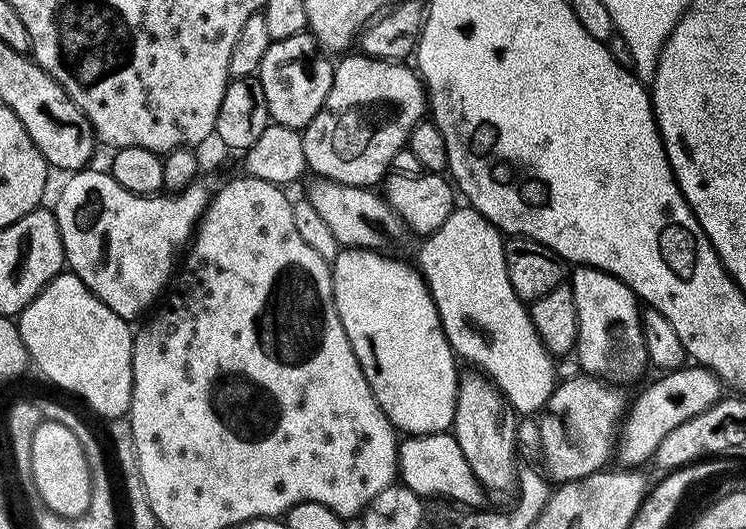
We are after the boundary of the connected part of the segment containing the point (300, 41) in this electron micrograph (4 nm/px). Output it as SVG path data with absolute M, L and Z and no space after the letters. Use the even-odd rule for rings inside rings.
M308 32L294 34L294 38L274 40L266 50L266 58L262 58L258 79L262 94L266 94L268 115L275 123L303 130L324 111L324 103L332 85L334 64L321 52L320 45Z

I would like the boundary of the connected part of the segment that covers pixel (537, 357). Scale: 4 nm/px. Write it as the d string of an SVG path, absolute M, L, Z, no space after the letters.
M471 206L457 207L438 226L431 236L423 237L418 271L428 286L428 292L436 303L440 321L453 352L465 365L479 370L495 384L517 413L539 413L558 384L554 358L544 349L544 343L532 325L532 318L525 301L514 294L510 278L506 274L504 240L499 228L495 228L483 214Z

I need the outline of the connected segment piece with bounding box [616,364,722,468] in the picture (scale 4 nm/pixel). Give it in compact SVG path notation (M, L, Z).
M690 364L659 376L662 377L646 387L637 400L635 397L623 421L616 448L617 459L619 456L623 467L643 467L644 462L653 459L666 434L721 399L721 381L707 368Z

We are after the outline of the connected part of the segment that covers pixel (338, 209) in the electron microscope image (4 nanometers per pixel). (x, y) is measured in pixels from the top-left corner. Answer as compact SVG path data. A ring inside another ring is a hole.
M323 178L313 179L309 186L306 199L318 215L330 226L330 234L334 234L337 245L344 248L371 248L373 250L388 250L391 244L396 244L406 235L404 221L400 215L388 205L383 195L376 196L371 187L359 188L353 184L339 184Z

